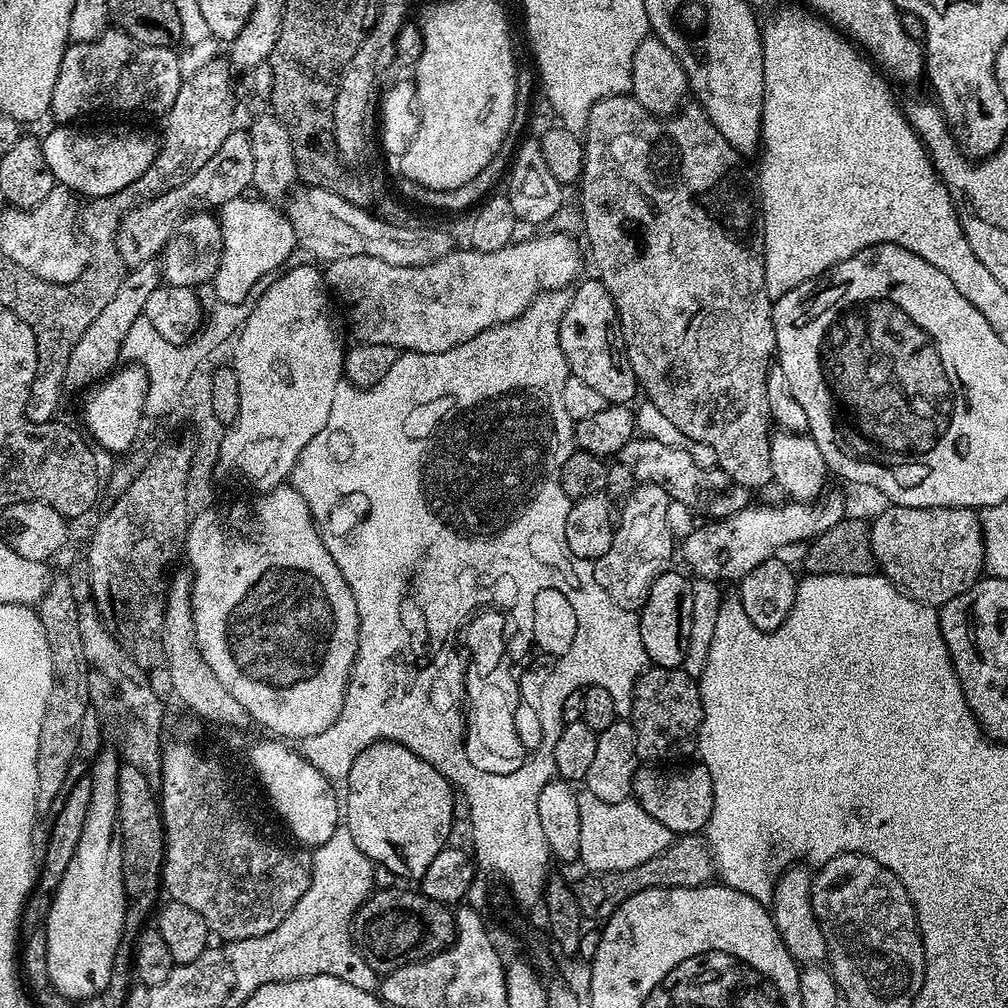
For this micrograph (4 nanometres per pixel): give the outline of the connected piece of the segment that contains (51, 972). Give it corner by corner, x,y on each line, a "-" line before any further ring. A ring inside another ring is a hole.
101,751
90,765
90,804
86,810
86,822
82,824
82,838
78,838
78,846
74,850
74,858
70,858
70,866
66,866
66,874
62,874
62,882
58,882
56,895
48,911
48,920
42,926
46,937
46,950
42,953
42,962
48,967
48,982
55,991
61,992
67,1000
91,1001
99,996
100,991
114,980
112,967
116,964
116,955
122,952
122,941
126,936
124,923
128,899
124,893
122,874
121,841
118,839
119,790
118,778
122,760
114,751

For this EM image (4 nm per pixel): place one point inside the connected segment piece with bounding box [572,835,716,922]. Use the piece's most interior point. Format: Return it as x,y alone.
687,863

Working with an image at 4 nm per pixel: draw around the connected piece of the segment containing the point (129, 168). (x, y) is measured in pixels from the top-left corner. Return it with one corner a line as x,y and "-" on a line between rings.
52,126
45,136
42,136
42,147
46,166
50,166
50,174
54,174
57,185
69,188
74,194
84,198
95,198
97,196
109,196
118,194
118,190
126,190
130,182
142,178
154,162
157,141
152,140
144,132
79,132
76,126

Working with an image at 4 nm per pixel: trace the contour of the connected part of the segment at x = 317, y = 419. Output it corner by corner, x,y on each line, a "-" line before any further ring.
308,264
291,268
284,270
278,282
259,299
258,306
235,337
236,349
232,352
238,414
222,438
219,467
236,476
245,476
257,493
281,487
291,477
306,442
326,426
330,406
334,406
334,390
344,375
346,344
340,341
340,332
332,321
333,301
325,273

